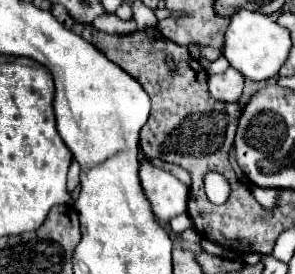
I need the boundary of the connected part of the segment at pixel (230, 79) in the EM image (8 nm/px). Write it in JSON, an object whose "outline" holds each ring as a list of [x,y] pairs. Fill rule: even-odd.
{"outline":[[[232,67],[226,73],[208,77],[208,93],[210,97],[216,97],[216,101],[236,103],[242,95],[242,89],[244,89],[244,77]]]}

